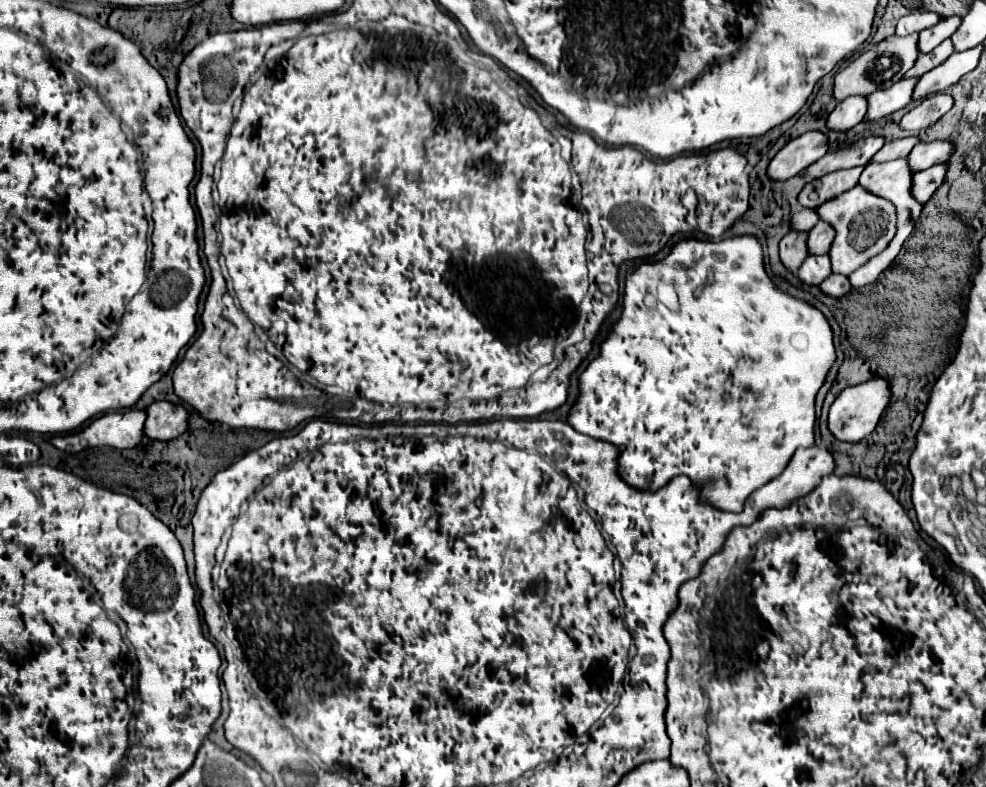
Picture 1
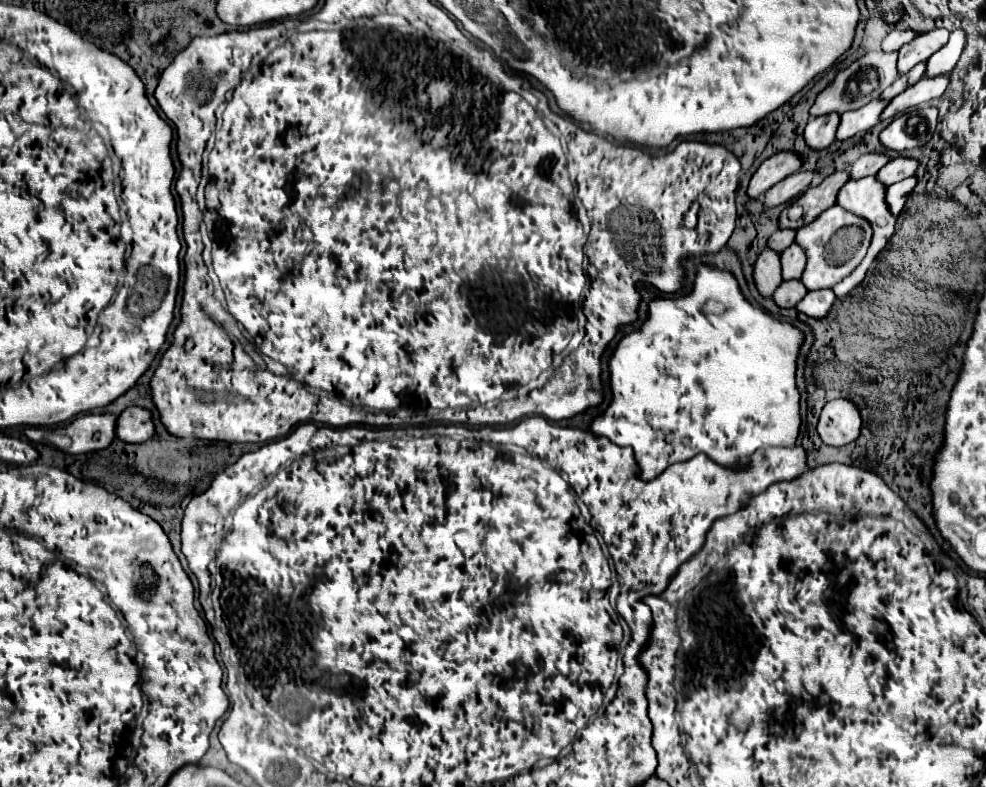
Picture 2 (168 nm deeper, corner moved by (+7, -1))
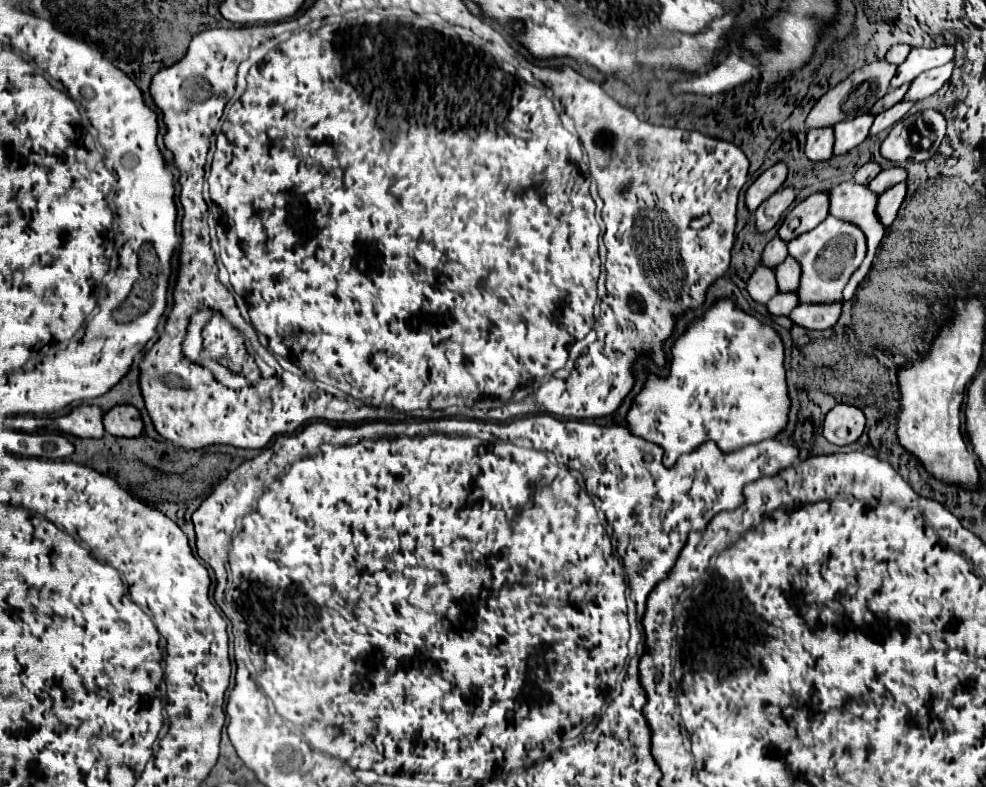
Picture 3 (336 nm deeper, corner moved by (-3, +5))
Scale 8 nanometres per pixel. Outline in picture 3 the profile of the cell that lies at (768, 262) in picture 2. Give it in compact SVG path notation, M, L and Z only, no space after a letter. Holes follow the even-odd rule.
M758 266L748 280L748 292L756 302L766 304L778 292L774 270L768 270L768 266Z

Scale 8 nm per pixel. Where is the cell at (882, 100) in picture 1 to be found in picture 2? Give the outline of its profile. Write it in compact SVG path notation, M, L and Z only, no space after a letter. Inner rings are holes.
M872 100L870 104L866 104L866 108L854 110L854 112L846 112L840 116L840 124L836 130L836 140L848 140L852 136L856 136L858 132L866 132L872 126L878 124L878 116L882 112L882 108L886 108L888 100Z

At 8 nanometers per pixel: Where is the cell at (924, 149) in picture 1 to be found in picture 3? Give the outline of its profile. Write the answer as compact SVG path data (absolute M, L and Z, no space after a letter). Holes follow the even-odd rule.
M894 166L894 168L886 168L886 170L882 170L868 186L870 186L870 190L872 192L876 192L876 194L882 194L884 190L888 190L890 186L894 186L896 182L902 182L902 180L906 180L906 176L908 176L908 172L904 170L904 168L900 168L900 166Z

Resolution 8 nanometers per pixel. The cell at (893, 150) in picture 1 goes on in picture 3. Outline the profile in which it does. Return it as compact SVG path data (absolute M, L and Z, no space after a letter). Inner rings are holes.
M866 162L862 168L856 170L854 182L858 182L858 184L868 184L872 178L876 178L878 172L882 172L882 166L880 166L878 162Z

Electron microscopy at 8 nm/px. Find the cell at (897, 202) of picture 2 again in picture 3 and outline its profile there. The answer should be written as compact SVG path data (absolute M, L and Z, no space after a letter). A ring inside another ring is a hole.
M898 182L896 186L892 186L892 188L888 188L884 194L880 194L876 212L878 212L880 222L882 222L884 226L890 226L890 224L894 222L900 206L902 206L902 202L904 202L904 198L906 198L906 182Z

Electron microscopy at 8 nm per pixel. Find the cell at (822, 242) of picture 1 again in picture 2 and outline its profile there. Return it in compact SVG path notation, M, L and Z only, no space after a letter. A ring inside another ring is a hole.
M792 244L790 248L786 248L780 254L780 262L782 262L782 280L798 280L802 276L802 268L806 266L804 262L804 252L802 248L798 248L796 244Z

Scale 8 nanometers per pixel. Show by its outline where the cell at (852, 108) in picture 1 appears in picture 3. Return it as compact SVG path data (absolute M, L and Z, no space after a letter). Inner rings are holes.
M832 126L808 130L804 152L812 162L822 162L822 160L832 158L832 150L834 150L834 128Z

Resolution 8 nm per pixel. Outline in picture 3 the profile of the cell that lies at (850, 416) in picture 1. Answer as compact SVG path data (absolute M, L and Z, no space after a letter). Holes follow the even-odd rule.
M836 404L824 420L824 438L836 446L850 444L864 432L864 412L852 404Z

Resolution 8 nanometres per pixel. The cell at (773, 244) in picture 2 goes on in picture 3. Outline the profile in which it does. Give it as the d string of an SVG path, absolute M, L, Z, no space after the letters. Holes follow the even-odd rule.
M772 238L768 242L768 246L764 248L764 254L762 254L762 264L764 266L770 266L770 268L776 268L784 258L788 256L788 244L782 240L782 238Z

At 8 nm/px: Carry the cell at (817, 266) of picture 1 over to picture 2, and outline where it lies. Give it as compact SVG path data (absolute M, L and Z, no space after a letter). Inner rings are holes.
M790 280L790 284L782 282L782 284L776 288L772 300L774 300L776 306L780 306L780 308L794 308L804 296L806 296L806 288L802 288L802 282L800 282L800 280Z

